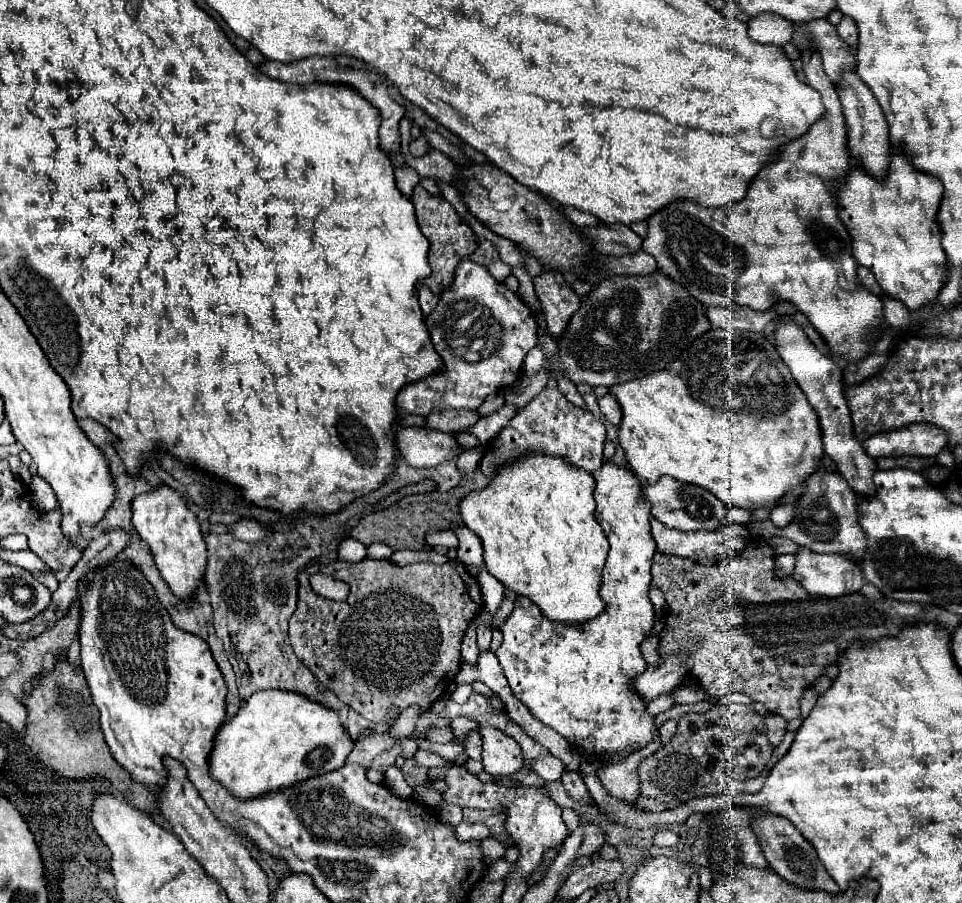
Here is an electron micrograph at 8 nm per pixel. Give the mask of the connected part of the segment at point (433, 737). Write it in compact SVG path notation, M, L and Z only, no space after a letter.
M444 726L444 728L428 728L426 740L438 742L438 744L448 744L448 742L454 742L456 736L452 734L452 728L450 726Z

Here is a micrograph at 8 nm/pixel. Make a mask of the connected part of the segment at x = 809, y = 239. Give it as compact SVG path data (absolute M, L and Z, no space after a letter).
M802 50L802 62L804 62L804 70L808 74L808 84L812 88L816 88L820 94L822 94L822 104L826 108L826 116L822 120L818 120L814 126L810 126L810 130L800 136L798 140L786 144L782 148L782 156L772 162L770 166L764 166L758 176L754 178L754 182L750 184L748 188L748 194L742 202L736 202L734 206L730 208L702 208L694 202L672 202L670 206L666 206L664 210L656 212L650 220L648 220L648 234L644 238L644 244L642 244L642 250L646 250L648 254L652 254L658 262L658 268L660 272L664 272L668 278L672 278L674 282L682 284L694 298L698 298L704 306L748 306L752 310L770 310L772 306L776 306L778 302L790 302L794 304L806 318L808 322L820 332L820 336L824 338L824 342L828 344L830 348L830 356L836 358L836 360L844 360L844 362L860 362L864 360L870 352L872 352L872 344L880 338L880 332L882 332L882 326L886 324L886 318L884 318L884 312L882 312L882 298L880 296L874 296L872 292L868 292L860 282L858 282L858 276L856 276L856 270L858 270L858 264L852 256L852 238L846 230L846 226L842 224L842 220L838 218L838 204L836 204L836 182L840 182L846 172L850 170L850 154L848 154L848 148L846 148L846 124L844 124L844 116L842 116L842 106L838 106L838 94L836 94L836 88L834 84L830 82L830 78L826 78L826 72L822 68L822 60L818 58L818 54L814 54L814 50Z

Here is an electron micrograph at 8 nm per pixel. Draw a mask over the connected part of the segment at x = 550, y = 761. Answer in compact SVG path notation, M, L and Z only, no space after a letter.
M550 753L544 758L536 760L532 764L532 768L544 782L558 782L566 770L564 762Z

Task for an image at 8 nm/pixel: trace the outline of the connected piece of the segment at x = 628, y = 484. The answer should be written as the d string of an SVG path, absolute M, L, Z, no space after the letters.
M610 460L604 462L602 468L592 476L596 480L594 518L610 542L600 588L600 596L606 602L606 612L584 624L558 624L542 616L540 608L530 600L518 596L514 602L514 612L502 626L504 642L498 648L496 658L514 696L528 706L534 718L574 744L578 754L598 758L602 754L630 754L642 750L658 732L654 716L644 712L644 698L640 698L640 694L636 694L632 688L632 680L646 670L646 660L640 654L640 644L650 636L654 624L654 608L648 598L648 588L652 580L650 562L656 552L656 544L650 534L650 504L642 500L640 480L628 468L616 466Z

